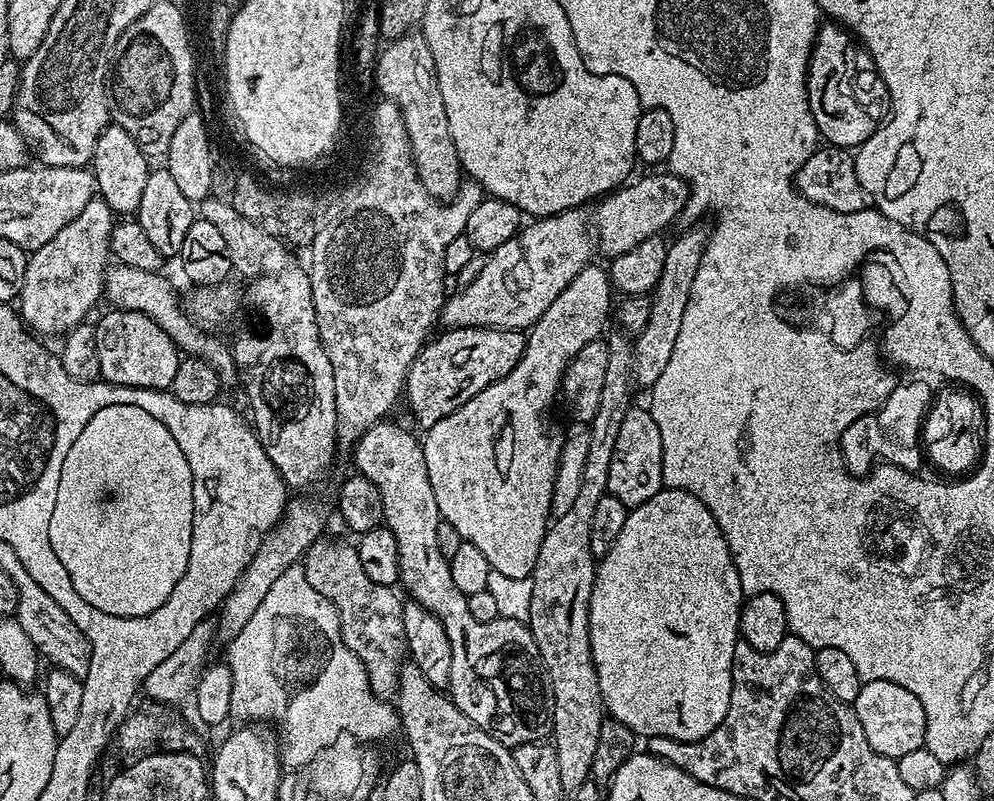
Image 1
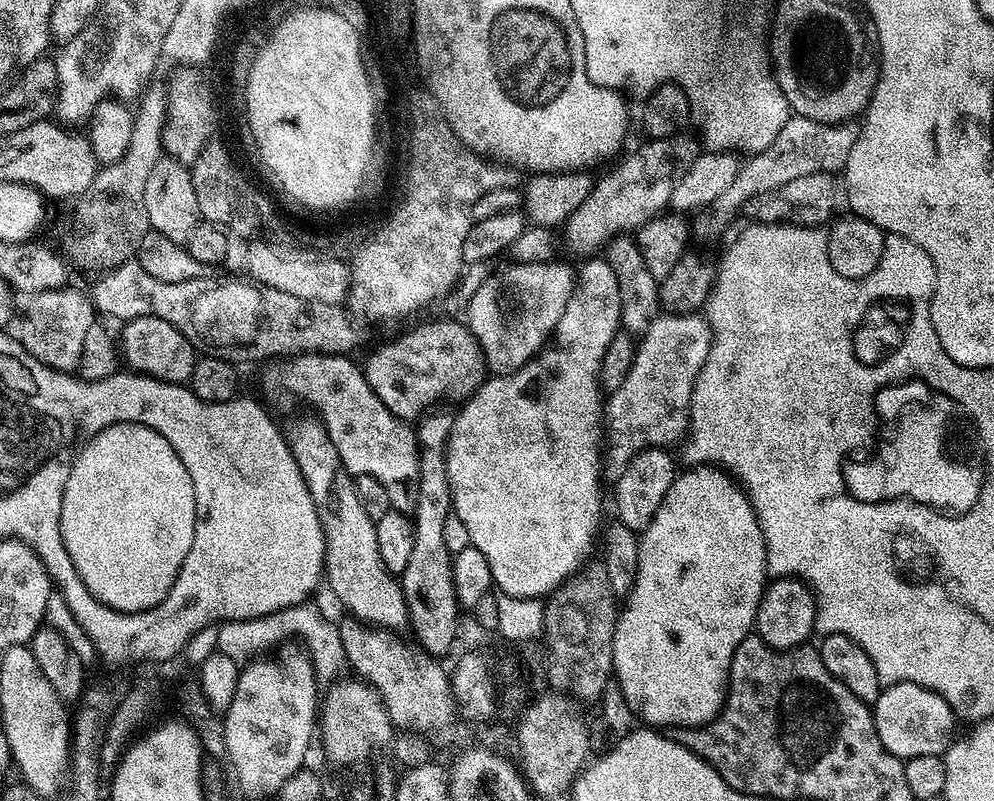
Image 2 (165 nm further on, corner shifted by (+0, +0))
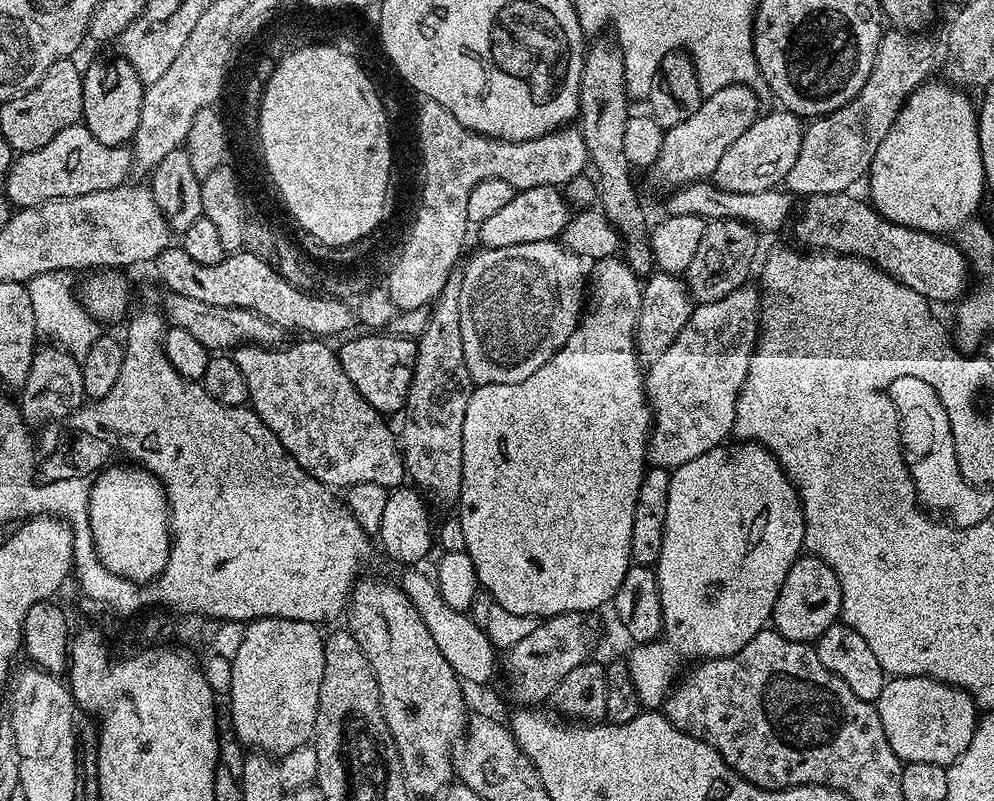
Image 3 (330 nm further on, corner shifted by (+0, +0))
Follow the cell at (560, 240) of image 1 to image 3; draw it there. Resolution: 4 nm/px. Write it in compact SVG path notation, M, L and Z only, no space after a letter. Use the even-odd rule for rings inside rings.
M743 84L726 86L713 96L701 99L698 110L694 110L694 114L690 114L686 122L678 122L678 126L667 129L663 133L660 153L650 165L653 178L662 187L668 188L667 190L675 190L684 187L685 184L695 184L711 177L712 171L718 166L718 161L722 159L722 154L726 154L726 150L730 150L730 146L738 142L738 138L742 138L742 134L756 120L758 115L756 100L748 92L751 91Z

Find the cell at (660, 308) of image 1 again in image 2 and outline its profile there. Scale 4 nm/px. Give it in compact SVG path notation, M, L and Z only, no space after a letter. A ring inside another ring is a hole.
M789 115L786 126L778 132L778 138L766 146L766 150L753 152L747 157L748 161L740 164L734 182L710 206L695 213L690 224L693 237L700 240L716 240L739 217L745 206L758 194L766 194L770 190L778 190L778 186L786 186L786 182L793 182L794 178L805 177L806 174L819 172L839 173L844 167L846 158L854 150L858 128L855 123L823 124L814 122L805 116Z

